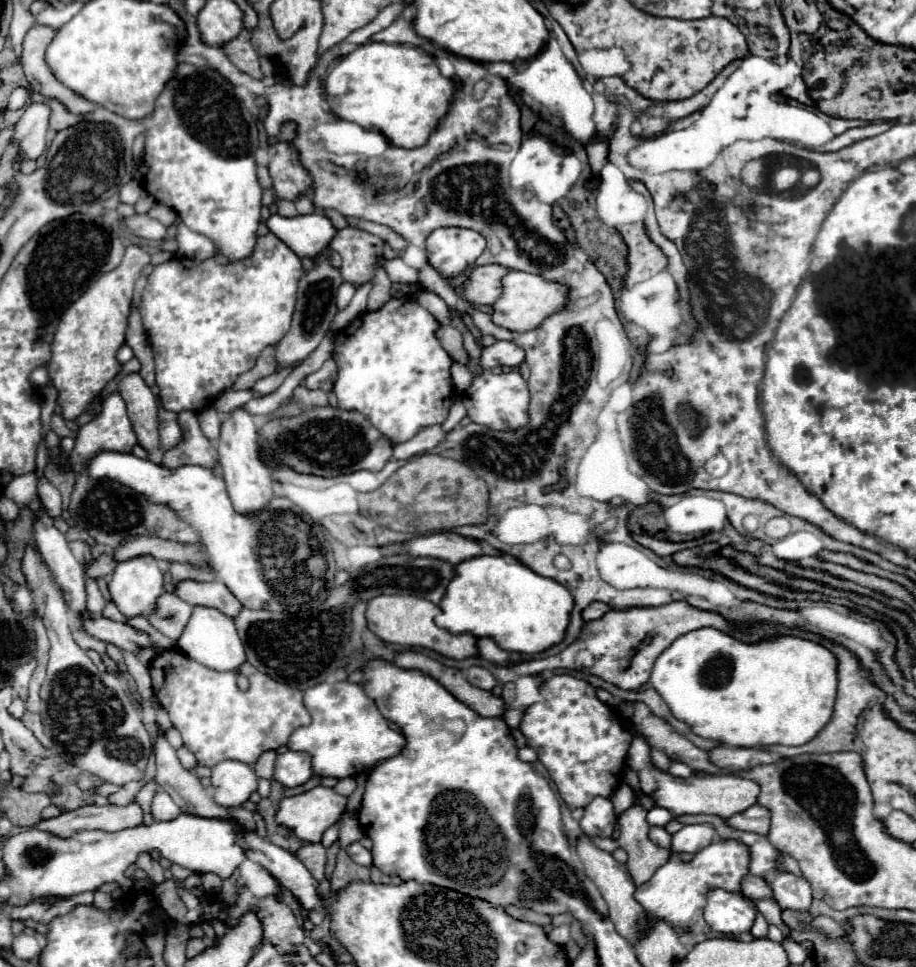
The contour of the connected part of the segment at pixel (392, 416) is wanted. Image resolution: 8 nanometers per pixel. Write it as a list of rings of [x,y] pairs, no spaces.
[[[393,298],[381,310],[365,312],[355,318],[347,328],[335,334],[333,358],[339,364],[339,376],[333,384],[333,394],[337,396],[337,406],[341,410],[357,410],[365,414],[377,430],[381,430],[393,444],[411,440],[419,430],[443,424],[449,406],[453,402],[453,382],[451,382],[451,358],[441,348],[435,338],[437,320],[409,298]]]

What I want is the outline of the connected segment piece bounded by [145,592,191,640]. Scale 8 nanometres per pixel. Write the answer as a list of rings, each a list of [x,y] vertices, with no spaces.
[[[163,592],[161,598],[157,598],[157,610],[145,618],[151,622],[153,628],[177,640],[191,618],[191,606],[181,598],[177,598],[175,594]]]

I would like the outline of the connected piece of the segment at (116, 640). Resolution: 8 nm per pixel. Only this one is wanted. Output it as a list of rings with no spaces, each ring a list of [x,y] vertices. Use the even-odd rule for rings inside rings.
[[[89,616],[89,618],[85,618],[85,622],[81,622],[81,618],[79,618],[79,624],[93,638],[115,644],[117,648],[133,652],[133,654],[137,654],[139,648],[149,646],[149,636],[129,628],[125,622],[115,622],[105,616],[99,616],[99,618]]]

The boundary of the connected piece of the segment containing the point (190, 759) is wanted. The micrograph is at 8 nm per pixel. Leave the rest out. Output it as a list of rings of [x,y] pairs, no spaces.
[[[181,746],[179,750],[177,750],[177,758],[179,758],[179,762],[181,762],[181,766],[185,766],[187,770],[191,770],[193,766],[197,766],[197,760],[195,760],[195,756],[185,748],[185,746]]]

